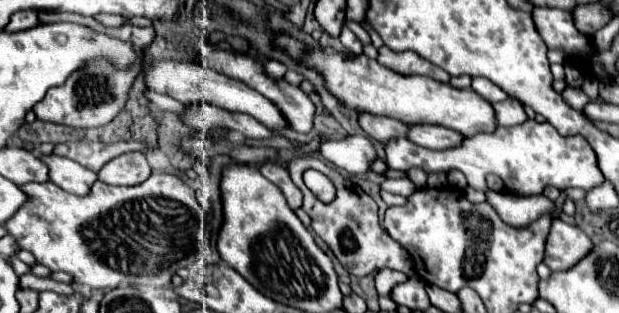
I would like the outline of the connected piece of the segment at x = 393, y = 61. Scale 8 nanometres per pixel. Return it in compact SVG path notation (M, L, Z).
M382 47L380 55L378 55L378 63L382 63L384 67L388 67L396 73L402 73L402 75L426 75L426 77L432 77L432 79L442 81L442 83L450 81L450 75L444 69L438 69L436 65L422 59L414 51L396 53L388 47Z

